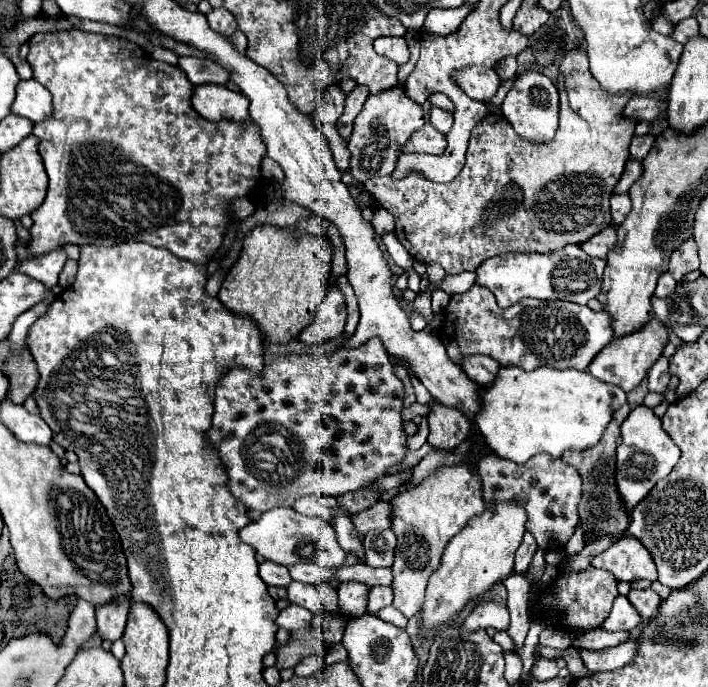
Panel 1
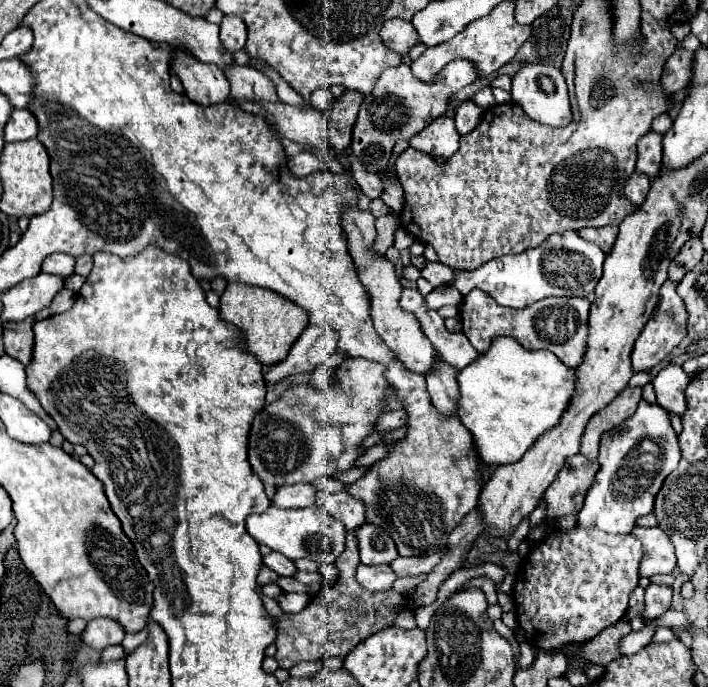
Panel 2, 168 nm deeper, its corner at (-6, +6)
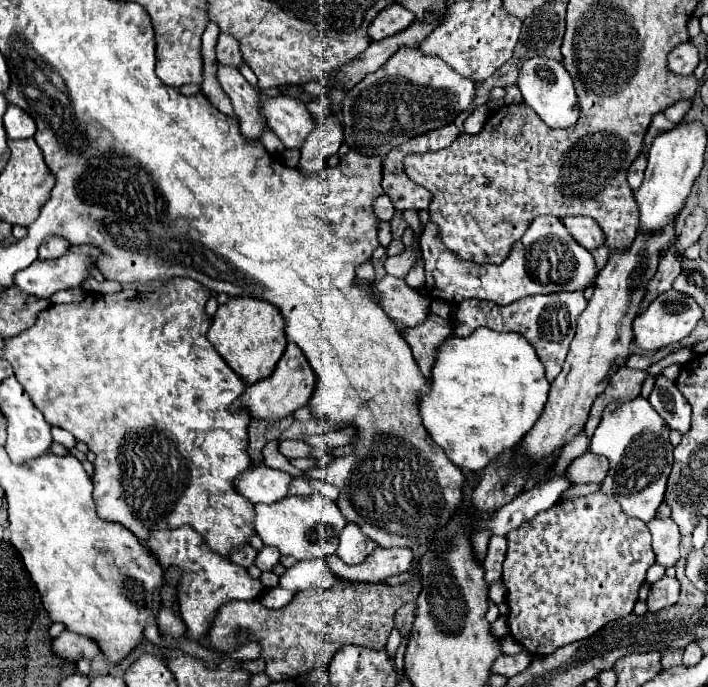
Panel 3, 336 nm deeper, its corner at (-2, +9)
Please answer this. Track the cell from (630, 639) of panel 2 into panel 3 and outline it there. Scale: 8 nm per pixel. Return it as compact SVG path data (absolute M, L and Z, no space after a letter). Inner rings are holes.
M663 576L661 580L657 580L655 584L651 584L651 590L649 590L649 598L647 598L647 604L649 604L649 612L657 612L665 606L673 606L679 602L679 580L677 578L669 578L669 576Z

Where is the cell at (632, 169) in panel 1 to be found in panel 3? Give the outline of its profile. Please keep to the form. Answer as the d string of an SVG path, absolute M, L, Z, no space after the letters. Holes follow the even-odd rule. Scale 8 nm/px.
M659 112L659 114L655 114L655 118L651 120L651 126L649 126L649 130L647 130L647 136L645 136L645 146L649 148L655 136L659 136L659 134L663 134L663 132L667 132L667 130L671 130L673 126L675 126L675 124L673 124L671 120L667 120L663 112Z

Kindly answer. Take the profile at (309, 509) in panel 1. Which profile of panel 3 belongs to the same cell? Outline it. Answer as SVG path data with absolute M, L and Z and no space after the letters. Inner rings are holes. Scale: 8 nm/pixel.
M253 464L249 472L243 472L241 478L235 480L235 490L249 498L251 504L273 504L289 494L289 482L291 476L287 472Z

